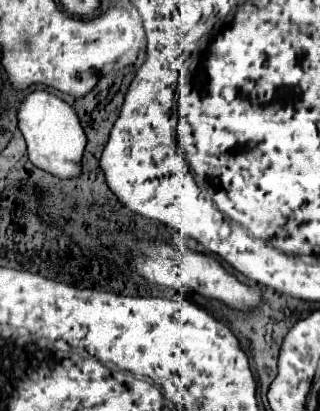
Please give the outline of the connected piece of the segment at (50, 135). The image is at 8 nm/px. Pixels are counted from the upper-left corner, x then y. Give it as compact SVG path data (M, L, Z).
M44 90L30 92L20 104L18 128L28 144L28 158L36 168L58 178L78 178L82 174L80 162L86 146L86 136L74 108L68 106L64 100Z

